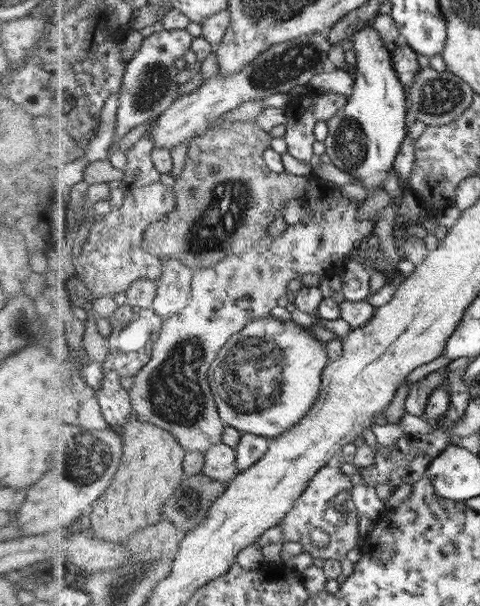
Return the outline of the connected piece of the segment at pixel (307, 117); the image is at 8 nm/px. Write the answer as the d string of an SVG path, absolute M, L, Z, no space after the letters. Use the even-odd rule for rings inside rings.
M318 92L316 97L301 95L295 97L287 108L289 119L286 141L289 143L289 153L294 157L309 163L313 155L314 126L318 121L326 122L336 115L347 102L347 96L334 92Z

